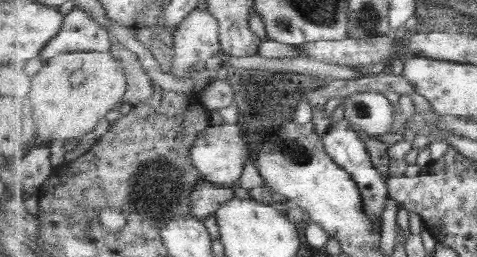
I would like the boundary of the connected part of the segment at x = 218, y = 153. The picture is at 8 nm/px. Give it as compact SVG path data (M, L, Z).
M221 123L211 125L202 130L192 146L192 161L201 173L203 181L209 181L216 186L232 188L239 184L245 163L248 161L249 148L243 140L243 129L235 124Z

